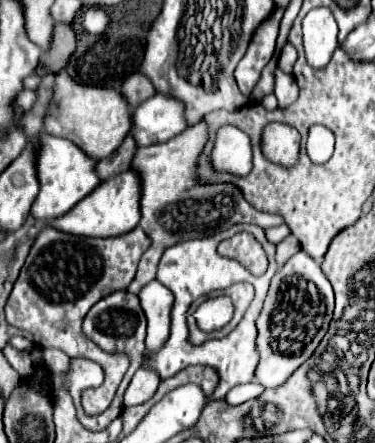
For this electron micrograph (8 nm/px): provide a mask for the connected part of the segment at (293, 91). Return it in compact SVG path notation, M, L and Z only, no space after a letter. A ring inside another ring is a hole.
M275 67L273 75L275 75L275 91L273 93L279 97L281 103L291 105L299 95L299 87L297 87L295 79L291 75L285 75L283 71L279 71L279 67Z

